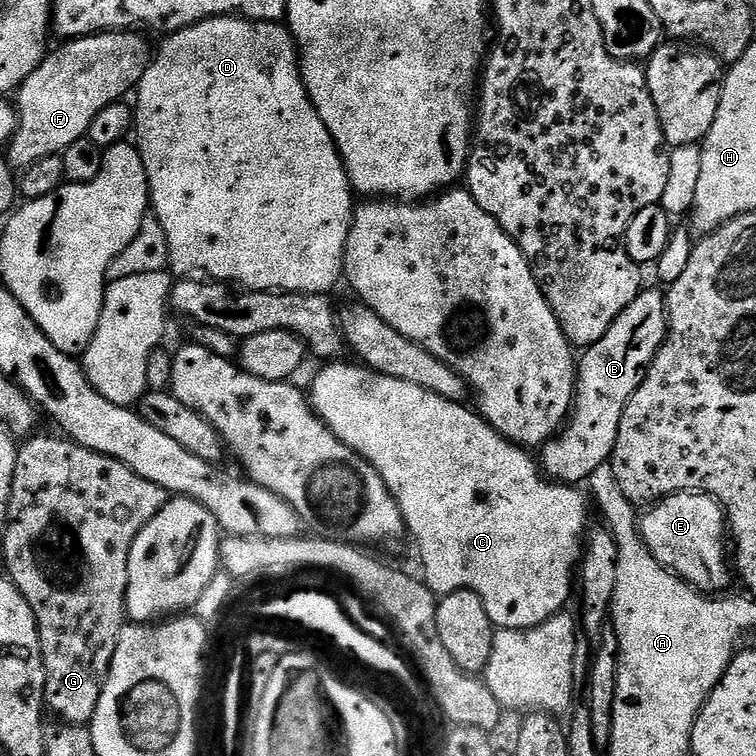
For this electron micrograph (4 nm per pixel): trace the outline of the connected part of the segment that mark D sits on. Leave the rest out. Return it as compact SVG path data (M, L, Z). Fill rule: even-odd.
M215 16L165 35L161 40L164 41L160 49L157 52L155 49L134 89L134 143L146 166L151 215L156 216L162 230L166 230L166 242L170 246L168 268L180 278L203 274L249 292L305 292L311 296L331 293L331 288L344 280L344 255L350 238L354 193L334 138L330 138L330 130L326 130L322 118L318 118L318 110L312 105L300 76L296 42L291 32L280 22Z

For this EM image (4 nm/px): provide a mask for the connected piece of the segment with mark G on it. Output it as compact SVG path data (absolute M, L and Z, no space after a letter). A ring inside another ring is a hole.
M29 435L18 447L18 464L14 466L14 480L10 486L6 534L2 537L2 544L4 544L4 564L8 567L6 569L8 579L24 595L36 619L40 649L42 650L42 662L46 670L44 702L47 711L49 713L57 712L60 715L57 717L69 726L88 726L92 723L92 715L98 706L98 698L104 689L104 679L108 677L110 662L114 658L114 650L118 646L118 634L124 629L126 623L123 591L104 592L104 564L123 565L127 561L134 538L138 538L141 530L168 505L170 493L154 482L146 482L146 478L134 474L134 470L122 466L122 462L118 462L109 456L98 454L94 450L84 448L80 444L75 444L75 442L65 438L63 435L36 435Z

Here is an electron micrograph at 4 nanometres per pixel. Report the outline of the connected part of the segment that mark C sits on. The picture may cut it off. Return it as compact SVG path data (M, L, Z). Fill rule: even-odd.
M325 363L321 367L324 369L313 378L312 392L310 388L312 411L345 446L368 460L374 466L374 470L378 470L382 482L386 482L390 494L398 502L398 510L404 519L407 535L409 537L412 535L416 539L416 552L420 555L420 568L424 571L422 579L428 585L428 589L436 593L437 597L448 596L451 592L478 594L478 598L482 598L482 606L486 606L486 614L490 614L490 622L497 629L533 628L546 622L557 612L565 611L567 604L564 603L574 596L574 577L582 559L588 504L590 508L589 497L579 487L549 480L541 472L537 457L529 449L519 444L511 444L506 438L502 438L502 434L493 430L471 407L456 404L438 394L430 394L430 390L422 390L422 386L413 386L410 382L398 382L398 378L384 376L359 363L340 363Z

